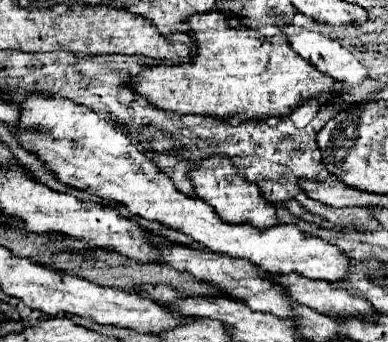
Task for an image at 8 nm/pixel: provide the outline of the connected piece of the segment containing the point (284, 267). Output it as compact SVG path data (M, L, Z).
M30 96L22 102L20 138L26 150L38 154L44 164L56 172L56 178L68 186L90 190L92 194L124 204L132 214L146 220L158 220L192 236L200 246L244 258L270 274L300 274L306 278L340 282L348 272L350 258L328 240L302 232L296 224L276 224L258 230L250 224L226 224L200 198L182 194L158 166L136 148L132 138L114 126L112 118L98 116L94 110L74 104L60 96Z

